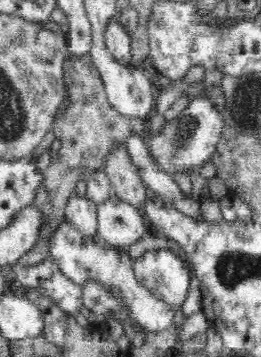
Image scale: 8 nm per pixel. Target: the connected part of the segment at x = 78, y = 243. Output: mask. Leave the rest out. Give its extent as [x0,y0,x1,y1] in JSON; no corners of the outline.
[51,225,175,332]

